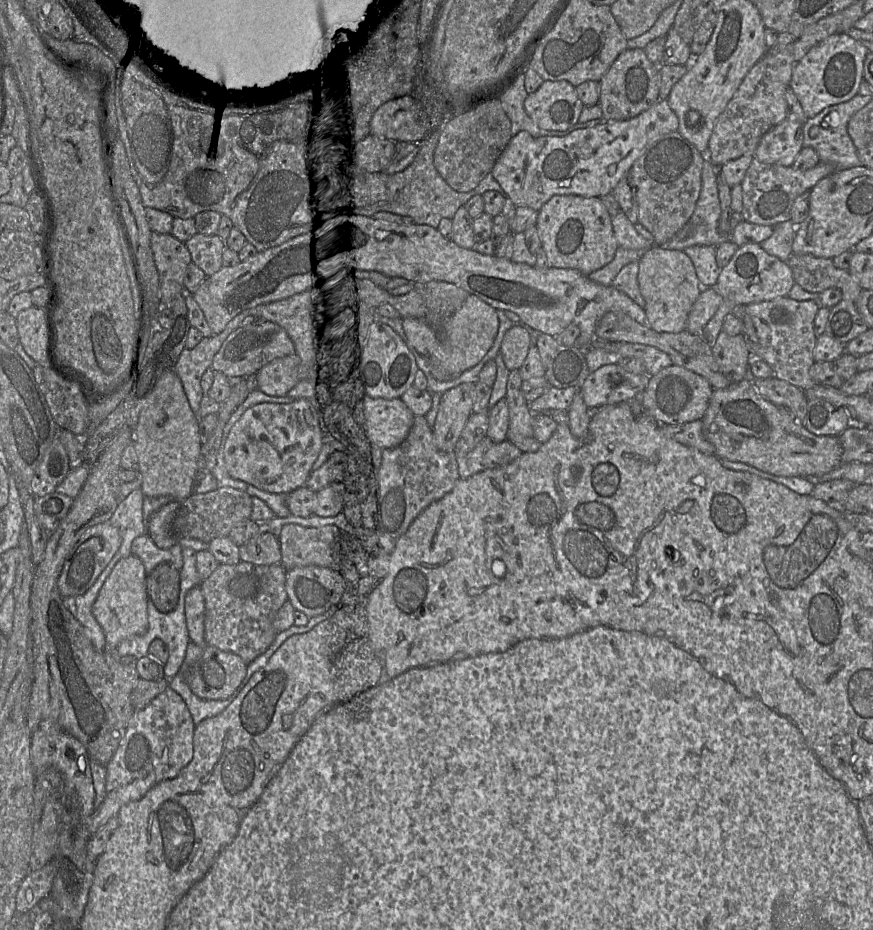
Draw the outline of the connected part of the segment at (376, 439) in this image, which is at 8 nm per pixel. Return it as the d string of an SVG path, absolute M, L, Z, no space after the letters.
M367 396L352 406L371 443L384 448L400 445L409 435L415 415L400 398Z

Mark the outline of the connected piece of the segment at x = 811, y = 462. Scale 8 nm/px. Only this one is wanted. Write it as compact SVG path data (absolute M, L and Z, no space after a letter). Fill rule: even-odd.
M747 378L731 383L723 389L714 389L702 420L704 438L714 446L718 459L748 464L762 472L782 477L814 478L826 474L842 462L843 447L838 436L817 436L809 432L786 408L762 397Z

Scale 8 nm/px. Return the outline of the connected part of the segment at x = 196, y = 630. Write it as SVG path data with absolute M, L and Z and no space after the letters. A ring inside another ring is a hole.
M200 586L191 588L185 597L185 620L189 640L205 648L204 638L205 602Z

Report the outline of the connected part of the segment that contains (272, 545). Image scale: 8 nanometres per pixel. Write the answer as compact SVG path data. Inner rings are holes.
M262 530L257 537L238 547L240 561L253 565L271 565L281 562L279 540L267 530Z

